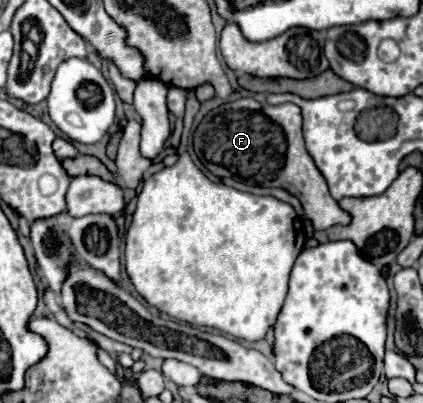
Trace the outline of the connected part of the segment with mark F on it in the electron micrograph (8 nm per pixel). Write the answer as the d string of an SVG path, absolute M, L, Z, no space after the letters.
M236 99L212 109L194 131L194 151L216 177L232 177L246 185L282 187L296 195L314 229L348 225L350 215L332 199L326 179L316 169L302 139L302 115L294 103L268 105L256 99Z

